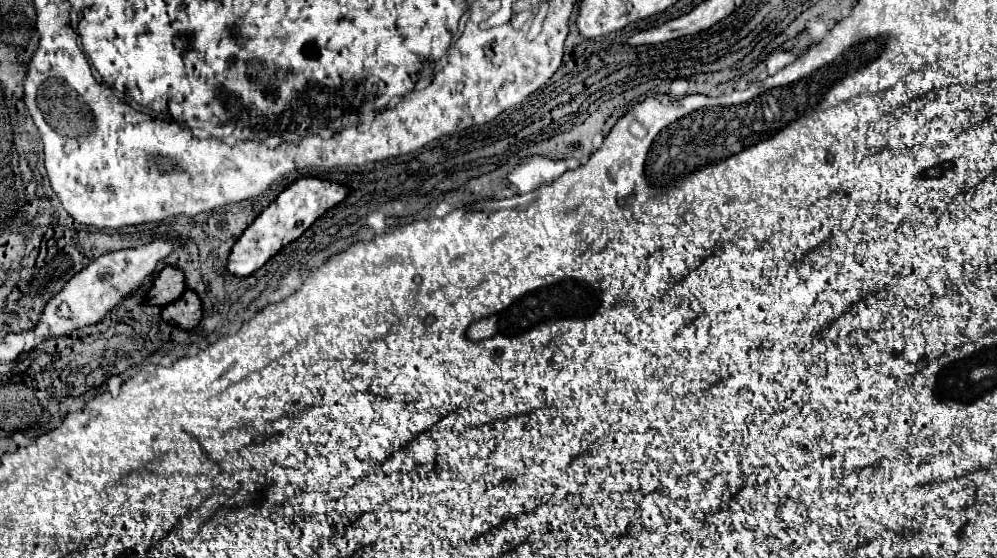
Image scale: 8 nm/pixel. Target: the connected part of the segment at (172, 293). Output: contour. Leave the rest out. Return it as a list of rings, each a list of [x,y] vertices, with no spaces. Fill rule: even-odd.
[[[163,267],[159,277],[153,281],[153,289],[147,293],[147,303],[165,307],[179,299],[185,289],[185,273],[177,267]]]

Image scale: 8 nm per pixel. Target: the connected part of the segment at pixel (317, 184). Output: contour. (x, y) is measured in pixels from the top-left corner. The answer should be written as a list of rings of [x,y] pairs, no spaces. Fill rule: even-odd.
[[[303,177],[295,183],[291,183],[285,191],[279,193],[279,197],[245,229],[241,239],[233,245],[233,251],[229,255],[229,273],[247,277],[253,271],[261,269],[273,255],[277,255],[285,245],[299,239],[323,213],[327,213],[331,207],[339,205],[347,199],[351,189],[347,185],[317,179],[317,177]]]

